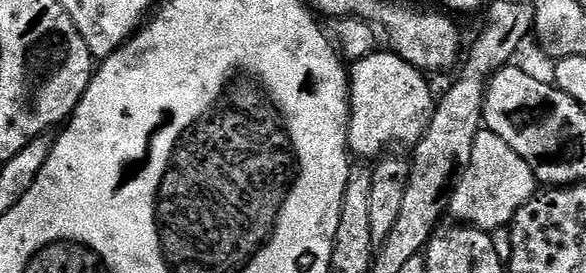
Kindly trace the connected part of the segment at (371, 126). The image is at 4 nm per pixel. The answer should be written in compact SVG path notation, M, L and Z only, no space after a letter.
M378 51L361 61L352 62L348 75L350 154L357 159L369 159L365 157L377 159L388 150L385 148L394 142L408 147L415 146L427 132L435 106L435 95L433 97L428 83L425 82L426 74L392 51Z

